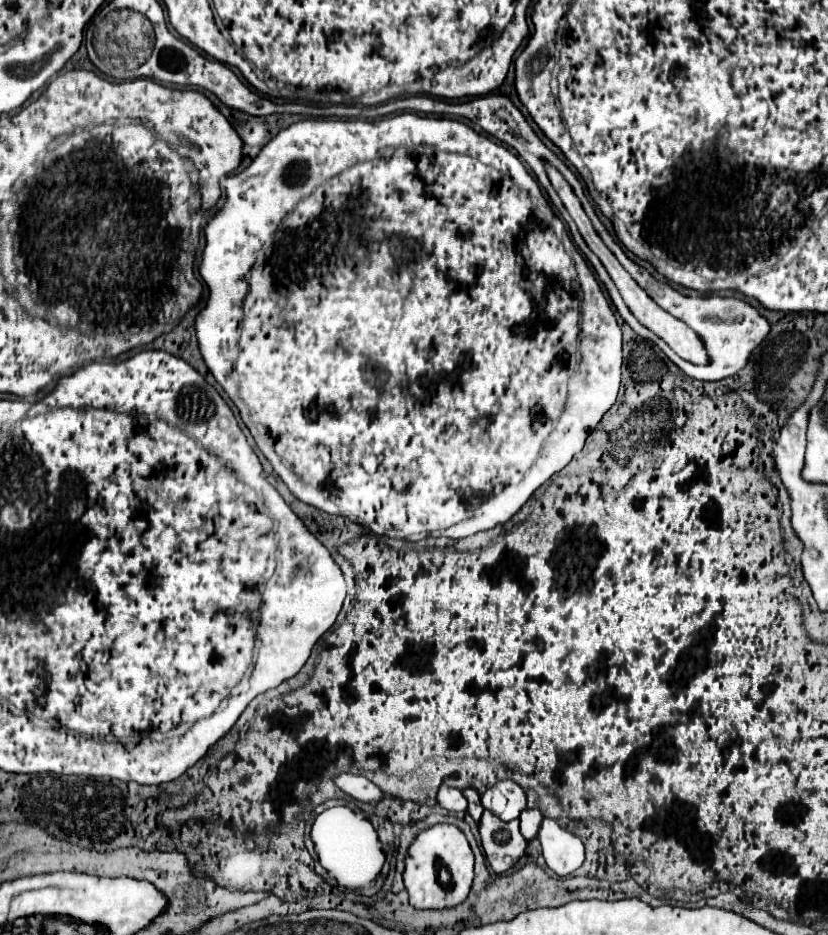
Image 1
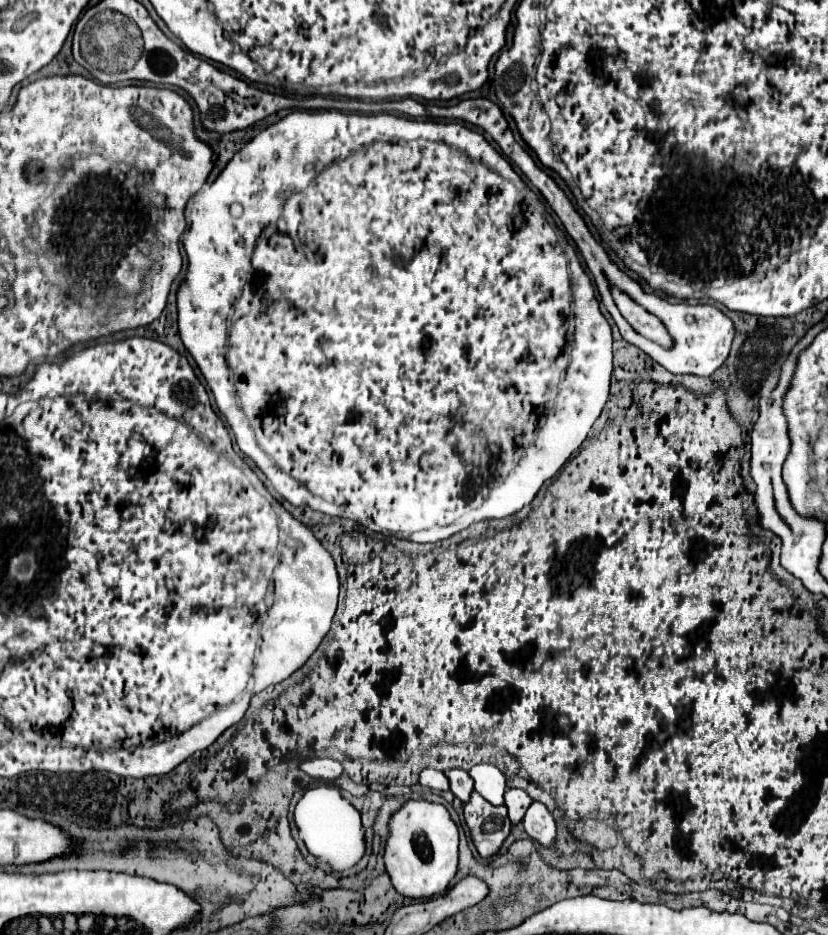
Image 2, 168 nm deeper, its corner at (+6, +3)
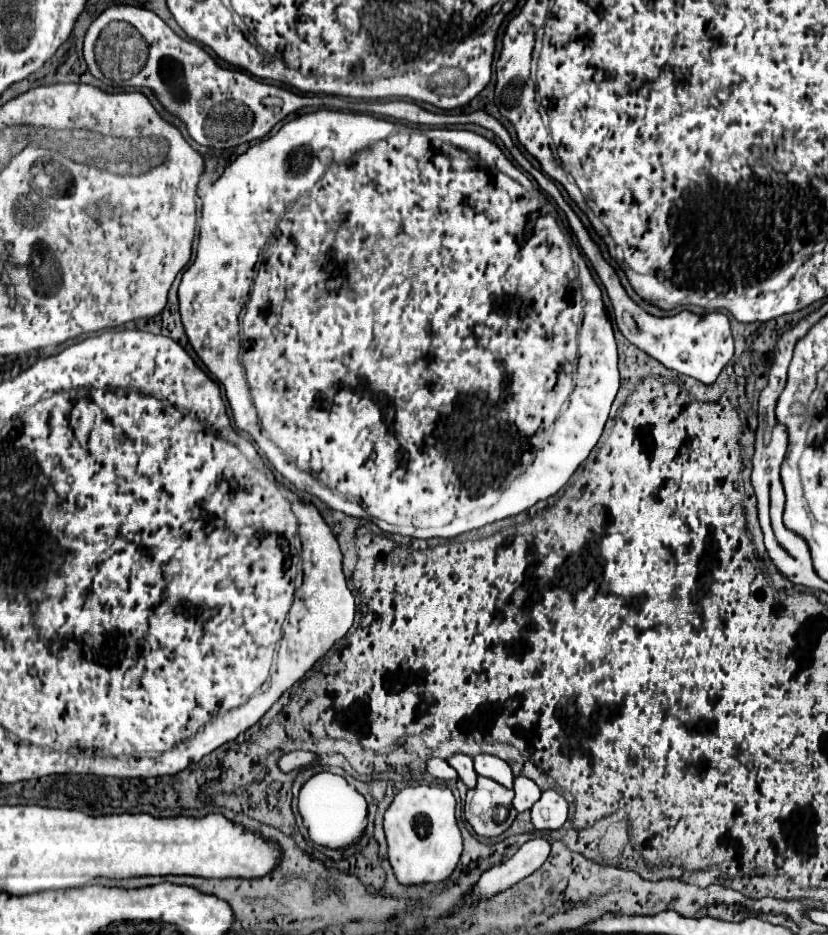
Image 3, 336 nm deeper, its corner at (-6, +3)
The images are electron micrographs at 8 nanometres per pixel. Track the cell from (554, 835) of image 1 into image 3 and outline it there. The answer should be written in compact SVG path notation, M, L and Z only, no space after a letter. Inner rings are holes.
M545 790L531 808L531 822L537 830L557 830L567 820L567 800L557 790Z

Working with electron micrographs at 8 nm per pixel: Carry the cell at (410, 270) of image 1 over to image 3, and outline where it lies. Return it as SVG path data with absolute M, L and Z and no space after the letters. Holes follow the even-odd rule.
M316 110L293 118L275 136L261 140L237 156L203 198L195 262L185 270L179 284L179 314L195 354L217 382L223 384L237 428L257 442L259 452L285 482L293 484L295 490L321 498L333 510L371 520L387 534L451 539L495 520L516 516L565 486L577 466L595 448L609 418L619 390L617 344L613 326L605 314L601 290L579 251L571 250L572 238L555 216L553 204L493 142L467 130L435 128L429 136L429 128L411 128L407 124L395 128L397 124L371 114ZM325 148L331 152L333 162L345 162L327 166L319 158L319 152ZM243 308L241 336L245 348L239 348L239 312Z

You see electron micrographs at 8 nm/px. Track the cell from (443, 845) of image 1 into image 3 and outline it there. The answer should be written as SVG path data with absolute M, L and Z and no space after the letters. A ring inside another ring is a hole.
M407 786L383 816L389 862L401 884L445 880L459 862L463 840L455 820L455 796L445 786Z

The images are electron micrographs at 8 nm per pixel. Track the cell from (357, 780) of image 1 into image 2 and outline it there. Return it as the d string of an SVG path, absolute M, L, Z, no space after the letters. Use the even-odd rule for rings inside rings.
M313 758L301 764L301 770L305 770L311 778L323 780L323 782L333 782L339 776L343 776L343 764L331 758Z

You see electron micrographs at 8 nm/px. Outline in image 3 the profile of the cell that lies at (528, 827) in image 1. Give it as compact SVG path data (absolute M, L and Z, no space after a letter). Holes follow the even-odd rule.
M517 776L517 778L513 780L513 792L515 792L513 806L515 806L517 812L529 810L529 808L535 804L535 800L541 796L539 786L537 786L533 780L525 778L525 776Z

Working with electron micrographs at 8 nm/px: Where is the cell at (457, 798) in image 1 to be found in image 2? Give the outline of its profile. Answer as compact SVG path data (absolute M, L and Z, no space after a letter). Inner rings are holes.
M431 768L423 770L419 782L421 782L421 786L431 788L431 790L439 790L439 792L449 790L449 780L447 780L447 776L445 776L443 772L439 772L439 770L431 770Z

